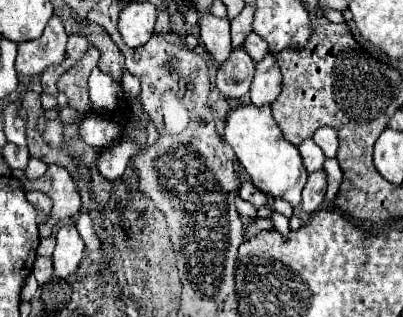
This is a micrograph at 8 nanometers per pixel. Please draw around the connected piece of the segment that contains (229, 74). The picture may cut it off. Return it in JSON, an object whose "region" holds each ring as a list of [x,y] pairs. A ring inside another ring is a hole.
{"region":[[[234,48],[230,58],[220,64],[216,86],[220,94],[228,100],[240,100],[250,92],[250,82],[254,76],[254,62],[242,48]]]}

